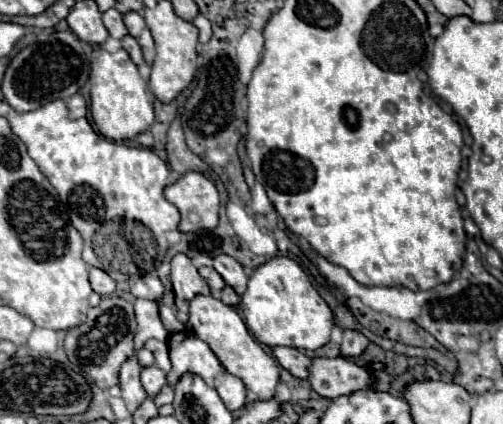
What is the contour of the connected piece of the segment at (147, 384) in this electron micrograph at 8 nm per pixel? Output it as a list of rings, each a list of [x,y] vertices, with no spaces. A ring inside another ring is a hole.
[[[155,365],[153,367],[145,367],[141,371],[141,383],[143,383],[143,389],[147,391],[147,397],[153,399],[161,391],[161,387],[165,385],[165,373]]]

